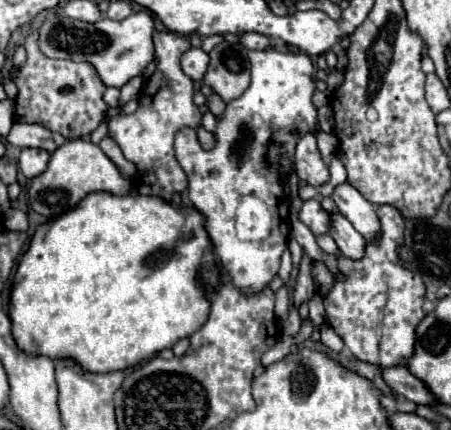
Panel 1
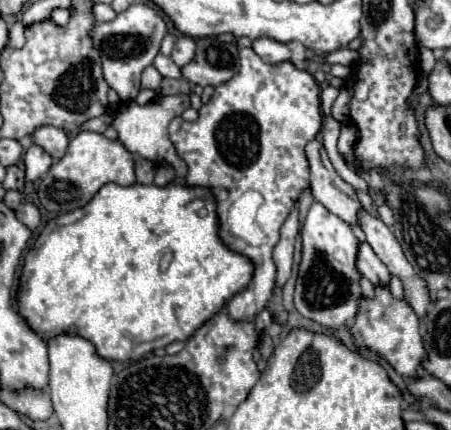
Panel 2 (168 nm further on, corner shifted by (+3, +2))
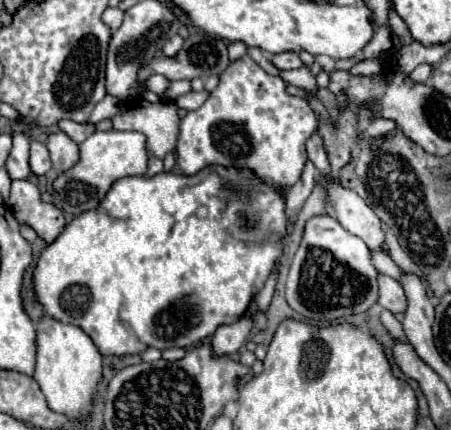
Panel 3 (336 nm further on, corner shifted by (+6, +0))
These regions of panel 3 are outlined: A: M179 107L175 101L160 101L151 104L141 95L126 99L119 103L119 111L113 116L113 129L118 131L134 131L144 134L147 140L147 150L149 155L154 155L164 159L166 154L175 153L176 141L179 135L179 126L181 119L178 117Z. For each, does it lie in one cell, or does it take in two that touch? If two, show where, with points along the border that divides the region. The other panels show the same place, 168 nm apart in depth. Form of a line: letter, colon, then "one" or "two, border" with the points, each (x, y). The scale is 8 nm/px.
A: one

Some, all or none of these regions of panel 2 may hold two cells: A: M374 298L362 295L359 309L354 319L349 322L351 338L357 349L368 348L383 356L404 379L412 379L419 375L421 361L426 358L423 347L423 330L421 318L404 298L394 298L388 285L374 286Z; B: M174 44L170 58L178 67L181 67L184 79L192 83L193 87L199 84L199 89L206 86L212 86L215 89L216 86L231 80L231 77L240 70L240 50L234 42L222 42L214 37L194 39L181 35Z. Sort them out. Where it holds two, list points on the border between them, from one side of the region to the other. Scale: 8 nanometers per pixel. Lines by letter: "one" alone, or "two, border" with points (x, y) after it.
A: one
B: two, border (196, 39), (194, 56), (181, 67)

